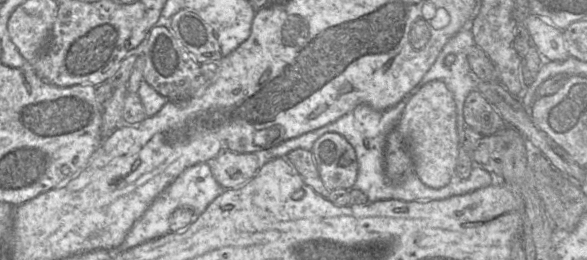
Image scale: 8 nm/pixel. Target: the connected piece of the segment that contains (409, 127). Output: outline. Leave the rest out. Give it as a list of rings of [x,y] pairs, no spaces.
[[[433,80],[411,97],[397,123],[413,162],[413,171],[427,187],[446,186],[455,173],[460,143],[456,128],[456,105],[444,82]]]

